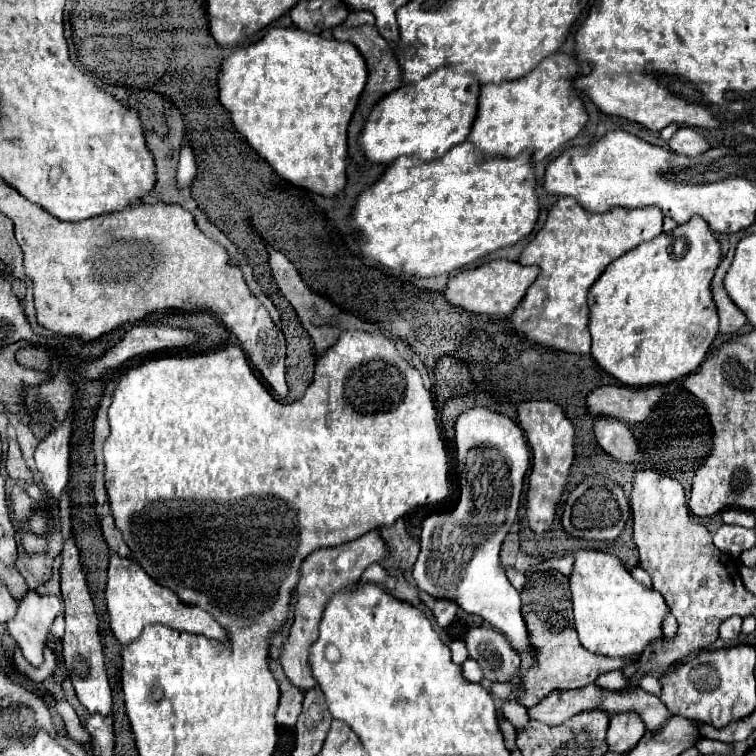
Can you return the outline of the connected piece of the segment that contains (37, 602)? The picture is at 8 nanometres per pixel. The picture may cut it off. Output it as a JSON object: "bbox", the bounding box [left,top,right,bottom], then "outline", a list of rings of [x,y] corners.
{"bbox":[8,592,60,666],"outline":[[[26,592],[18,600],[18,612],[8,620],[8,632],[18,642],[24,658],[32,666],[42,664],[42,650],[46,644],[46,634],[60,612],[60,598],[40,596],[38,592]]]}

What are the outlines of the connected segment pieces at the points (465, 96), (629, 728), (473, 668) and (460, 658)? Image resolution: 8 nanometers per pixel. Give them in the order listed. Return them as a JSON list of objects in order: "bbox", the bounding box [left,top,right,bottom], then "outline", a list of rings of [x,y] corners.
[{"bbox":[358,64,480,164],"outline":[[[452,64],[438,68],[420,82],[410,82],[386,94],[370,112],[358,144],[370,164],[390,164],[398,156],[418,156],[422,160],[442,158],[452,146],[462,144],[478,112],[480,82],[462,68]]]},{"bbox":[608,714,646,752],"outline":[[[616,714],[610,718],[608,728],[608,746],[612,752],[628,752],[644,736],[646,728],[638,714]]]},{"bbox":[462,658,484,682],"outline":[[[470,658],[462,664],[462,676],[464,676],[464,680],[468,680],[468,682],[482,682],[482,680],[484,680],[482,668],[478,666],[476,660],[470,660]]]},{"bbox":[450,640,468,664],"outline":[[[454,640],[454,642],[450,644],[450,652],[452,652],[452,662],[454,662],[454,664],[462,664],[462,662],[468,658],[466,646],[464,646],[462,640]]]}]

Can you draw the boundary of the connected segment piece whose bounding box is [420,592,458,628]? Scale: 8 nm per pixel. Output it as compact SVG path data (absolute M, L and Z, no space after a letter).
M420 592L420 600L432 610L438 626L442 626L442 628L450 626L450 622L456 616L456 610L458 610L458 606L454 602L450 602L450 600L436 600L436 598L428 596L426 592Z

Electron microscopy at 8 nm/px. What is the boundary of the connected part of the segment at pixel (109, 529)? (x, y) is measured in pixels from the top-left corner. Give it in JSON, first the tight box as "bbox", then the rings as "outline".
{"bbox":[102,514,130,558],"outline":[[[108,514],[104,520],[102,520],[102,534],[104,534],[104,540],[108,544],[108,548],[112,552],[116,552],[118,556],[122,558],[128,558],[130,556],[130,548],[124,544],[122,540],[122,534],[118,532],[118,528],[114,526],[114,518]]]}

